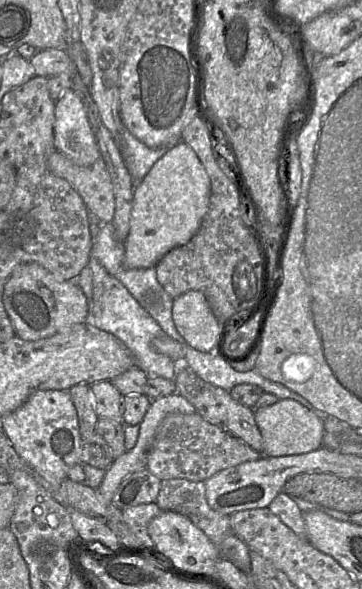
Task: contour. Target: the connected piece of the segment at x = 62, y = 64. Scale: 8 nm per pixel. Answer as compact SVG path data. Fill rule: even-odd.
M48 48L37 51L30 59L36 76L54 77L60 74L73 76L78 70L66 50Z

